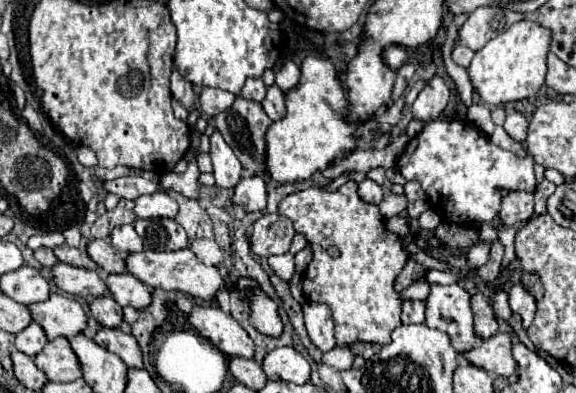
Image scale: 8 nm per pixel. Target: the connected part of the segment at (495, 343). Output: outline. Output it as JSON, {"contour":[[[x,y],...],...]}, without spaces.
{"contour":[[[497,333],[485,339],[481,345],[467,351],[465,361],[481,369],[507,369],[507,377],[515,373],[515,359],[511,357],[511,335]]]}

